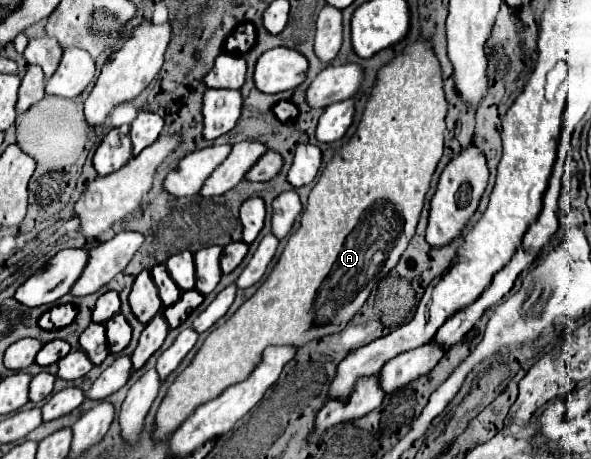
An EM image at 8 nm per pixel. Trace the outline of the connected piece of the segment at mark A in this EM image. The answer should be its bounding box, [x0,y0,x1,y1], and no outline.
[151,39,447,443]

